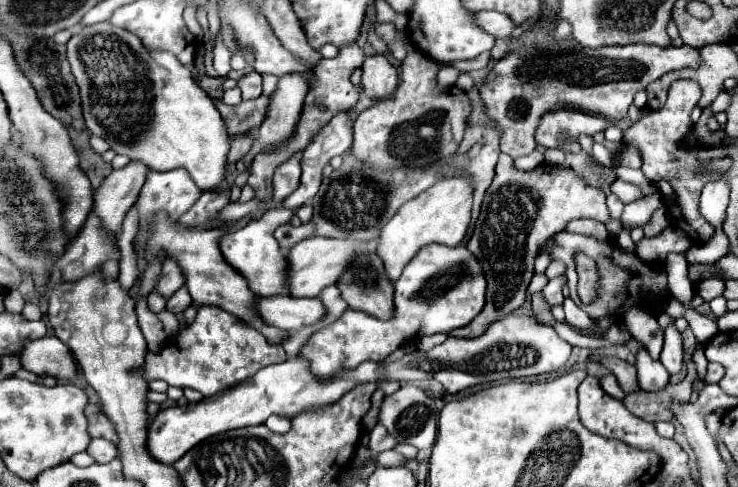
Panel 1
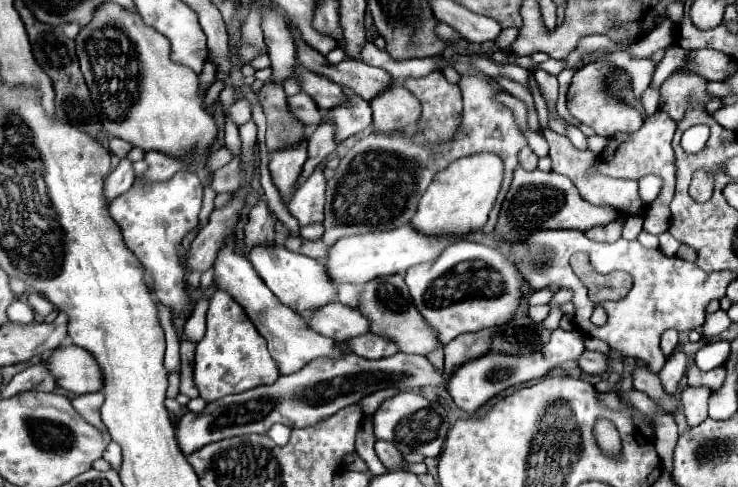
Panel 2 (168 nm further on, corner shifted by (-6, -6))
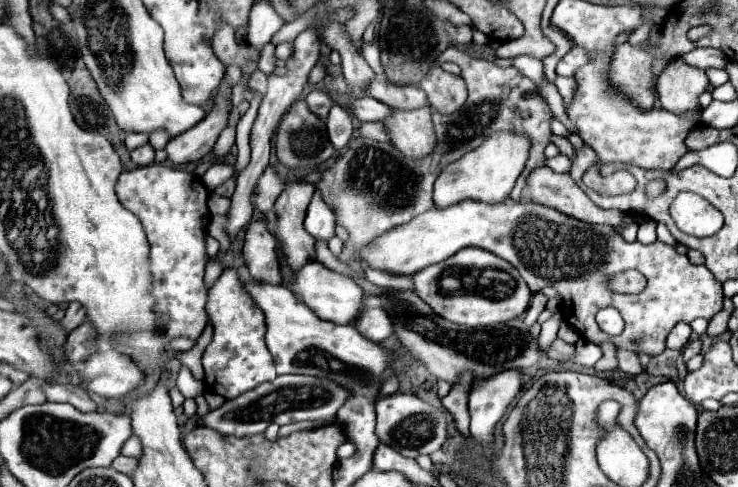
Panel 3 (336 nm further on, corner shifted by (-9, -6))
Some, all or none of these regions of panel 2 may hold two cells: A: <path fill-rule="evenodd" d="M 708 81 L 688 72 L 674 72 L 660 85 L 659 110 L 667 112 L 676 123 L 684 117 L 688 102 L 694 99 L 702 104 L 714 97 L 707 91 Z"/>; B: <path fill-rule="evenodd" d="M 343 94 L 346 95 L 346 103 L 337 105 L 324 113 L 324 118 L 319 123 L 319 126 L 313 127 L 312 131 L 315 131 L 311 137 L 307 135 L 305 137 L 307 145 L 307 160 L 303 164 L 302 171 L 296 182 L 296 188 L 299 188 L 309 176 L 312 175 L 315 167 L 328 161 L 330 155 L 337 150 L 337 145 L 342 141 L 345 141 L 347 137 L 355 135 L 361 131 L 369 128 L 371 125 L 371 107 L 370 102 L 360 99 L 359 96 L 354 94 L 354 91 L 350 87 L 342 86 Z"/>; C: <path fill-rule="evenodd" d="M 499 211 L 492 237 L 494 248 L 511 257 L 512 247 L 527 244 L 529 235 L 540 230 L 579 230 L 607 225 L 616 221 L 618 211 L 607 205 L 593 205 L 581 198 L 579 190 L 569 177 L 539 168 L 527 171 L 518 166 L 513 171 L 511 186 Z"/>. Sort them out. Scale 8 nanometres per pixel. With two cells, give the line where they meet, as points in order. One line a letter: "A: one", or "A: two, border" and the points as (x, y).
A: one
B: two, border (323, 118), (328, 120), (333, 126), (333, 140), (337, 144)
C: one

